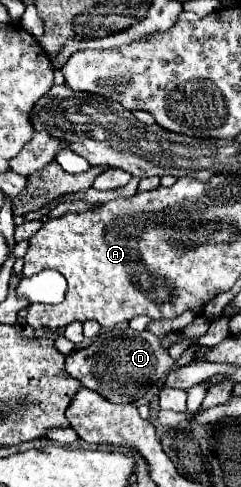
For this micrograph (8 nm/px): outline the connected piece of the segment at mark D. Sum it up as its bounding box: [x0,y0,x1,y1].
[65,328,211,404]

